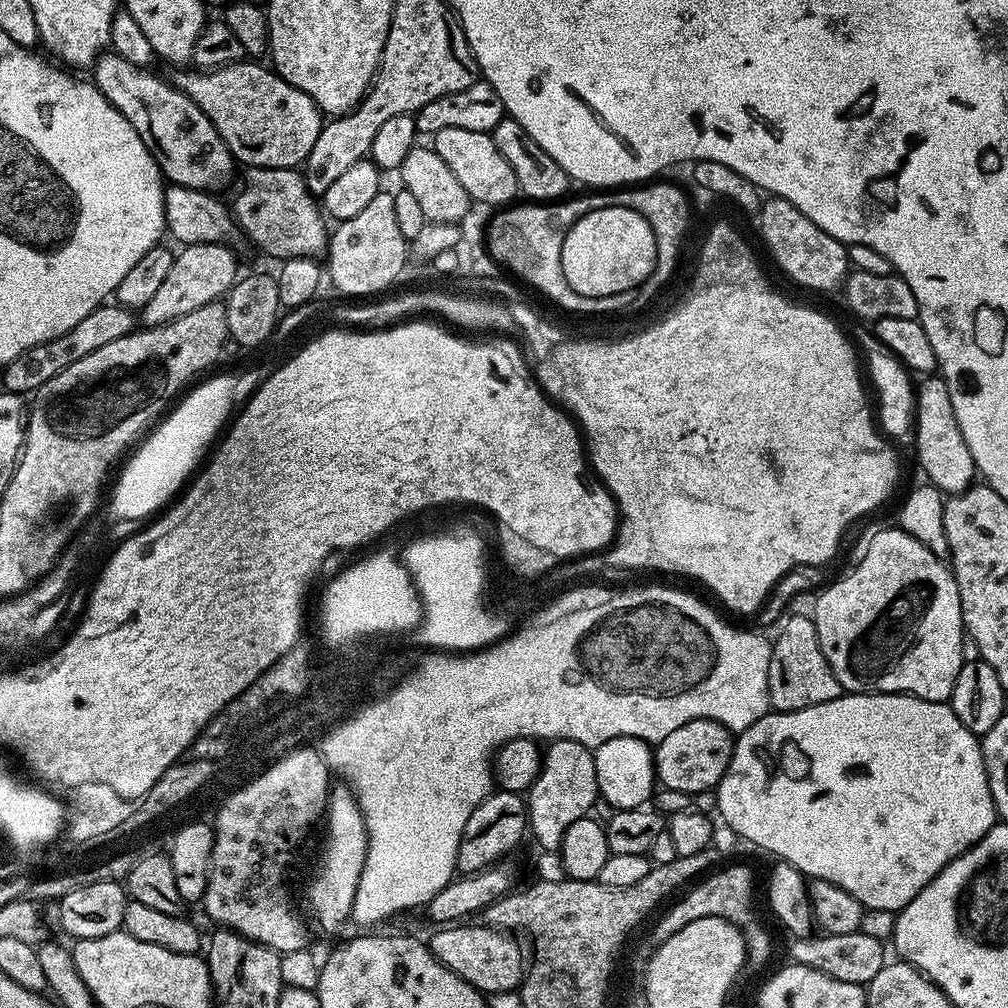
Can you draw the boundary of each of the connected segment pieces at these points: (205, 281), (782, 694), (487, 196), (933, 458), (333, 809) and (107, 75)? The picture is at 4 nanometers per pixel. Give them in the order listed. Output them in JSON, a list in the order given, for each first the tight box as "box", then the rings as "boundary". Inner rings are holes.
[{"box":[138,243,236,328],"boundary":[[[227,243],[189,244],[175,253],[170,274],[166,274],[166,282],[158,286],[154,298],[139,309],[138,316],[144,328],[157,328],[169,324],[180,316],[190,314],[202,306],[219,301],[228,289],[236,283],[236,256],[227,248]]]},{"box":[768,615,842,712],"boundary":[[[811,615],[790,616],[779,625],[779,628],[781,628],[776,640],[773,639],[771,641],[772,653],[770,654],[770,670],[768,671],[768,702],[777,712],[806,710],[806,706],[818,706],[822,702],[837,700],[842,694],[838,678],[832,673],[832,668],[826,662],[826,658],[820,649],[815,619]]]},{"box":[430,128,518,206],"boundary":[[[443,128],[431,137],[430,144],[442,158],[442,162],[450,166],[454,178],[458,178],[458,183],[466,189],[469,201],[476,203],[477,200],[480,204],[508,206],[517,199],[518,189],[514,170],[510,170],[510,162],[502,158],[498,146],[494,146],[489,133],[461,128]]]},{"box":[914,374,977,494],"boundary":[[[928,374],[915,385],[914,435],[916,434],[916,460],[925,472],[927,483],[944,494],[964,492],[977,479],[976,463],[962,438],[962,430],[950,402],[950,390],[944,377]]]},{"box":[308,787,368,932],"boundary":[[[333,787],[330,792],[330,809],[326,814],[328,837],[320,852],[316,873],[308,884],[308,904],[312,907],[317,926],[324,932],[336,932],[347,922],[356,904],[356,891],[362,888],[360,875],[366,866],[368,853],[368,828],[364,824],[364,815],[347,787],[339,787]]]},{"box":[90,54,238,190],"boundary":[[[101,54],[96,59],[90,76],[97,91],[101,92],[108,103],[113,104],[124,115],[126,122],[130,122],[130,126],[134,126],[134,130],[138,130],[138,138],[142,138],[142,142],[156,157],[156,165],[159,166],[165,181],[182,188],[201,190],[211,189],[213,187],[211,184],[217,184],[218,187],[224,188],[231,182],[232,171],[238,168],[237,161],[226,146],[226,142],[218,134],[214,122],[186,93],[181,92],[169,81],[168,85],[166,81],[159,80],[152,70],[134,66],[130,62],[126,62],[126,58],[115,54]]]}]

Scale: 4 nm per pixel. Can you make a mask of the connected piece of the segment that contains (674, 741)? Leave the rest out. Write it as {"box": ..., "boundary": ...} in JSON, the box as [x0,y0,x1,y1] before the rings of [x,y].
{"box":[654,720,733,792],"boundary":[[[695,720],[670,730],[654,748],[656,778],[672,792],[704,792],[715,789],[732,757],[733,733],[716,720]]]}

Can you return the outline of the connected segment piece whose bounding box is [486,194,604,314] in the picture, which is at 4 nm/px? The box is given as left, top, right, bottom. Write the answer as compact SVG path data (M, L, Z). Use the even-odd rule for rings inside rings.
M582 194L577 200L567 200L520 202L524 204L517 203L497 211L500 213L488 224L486 247L501 269L509 268L513 277L521 276L542 295L549 296L554 303L561 304L564 308L569 308L572 314L578 314L581 308L596 308L598 298L578 298L570 288L569 272L566 271L565 263L568 232L564 232L564 228L582 212L604 204L592 204L592 194Z

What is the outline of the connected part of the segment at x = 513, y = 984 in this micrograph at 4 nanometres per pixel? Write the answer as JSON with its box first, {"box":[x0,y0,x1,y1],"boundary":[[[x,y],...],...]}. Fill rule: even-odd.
{"box":[430,922,526,994],"boundary":[[[460,922],[455,926],[444,926],[430,939],[432,953],[458,978],[470,982],[480,992],[491,994],[494,992],[514,992],[519,989],[526,971],[526,956],[520,953],[513,937],[503,930],[485,926],[478,922],[471,928],[468,922]]]}

